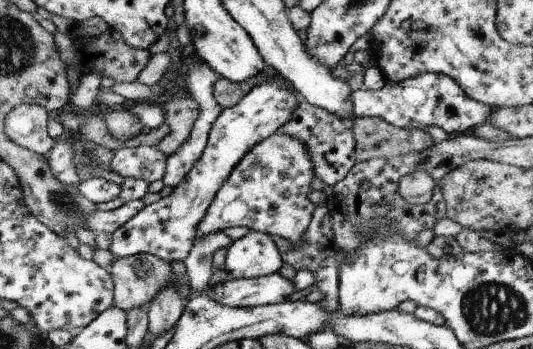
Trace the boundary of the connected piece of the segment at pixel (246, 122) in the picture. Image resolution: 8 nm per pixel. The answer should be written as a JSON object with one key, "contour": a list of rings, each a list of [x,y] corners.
{"contour":[[[273,79],[254,85],[239,103],[222,108],[209,130],[205,147],[189,173],[172,189],[171,193],[157,202],[139,209],[127,223],[117,227],[111,235],[108,250],[115,258],[131,257],[139,253],[151,253],[161,261],[183,261],[196,239],[197,224],[219,187],[241,157],[259,141],[277,132],[283,123],[291,119],[299,97],[293,95],[287,83]]]}

